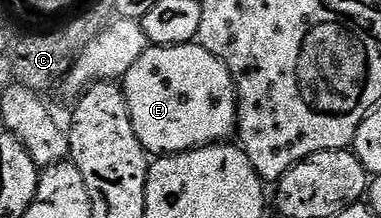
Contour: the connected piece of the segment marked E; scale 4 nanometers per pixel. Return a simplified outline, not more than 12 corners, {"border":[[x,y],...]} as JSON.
{"border":[[198,42],[121,78],[152,156],[236,134],[235,82]]}

